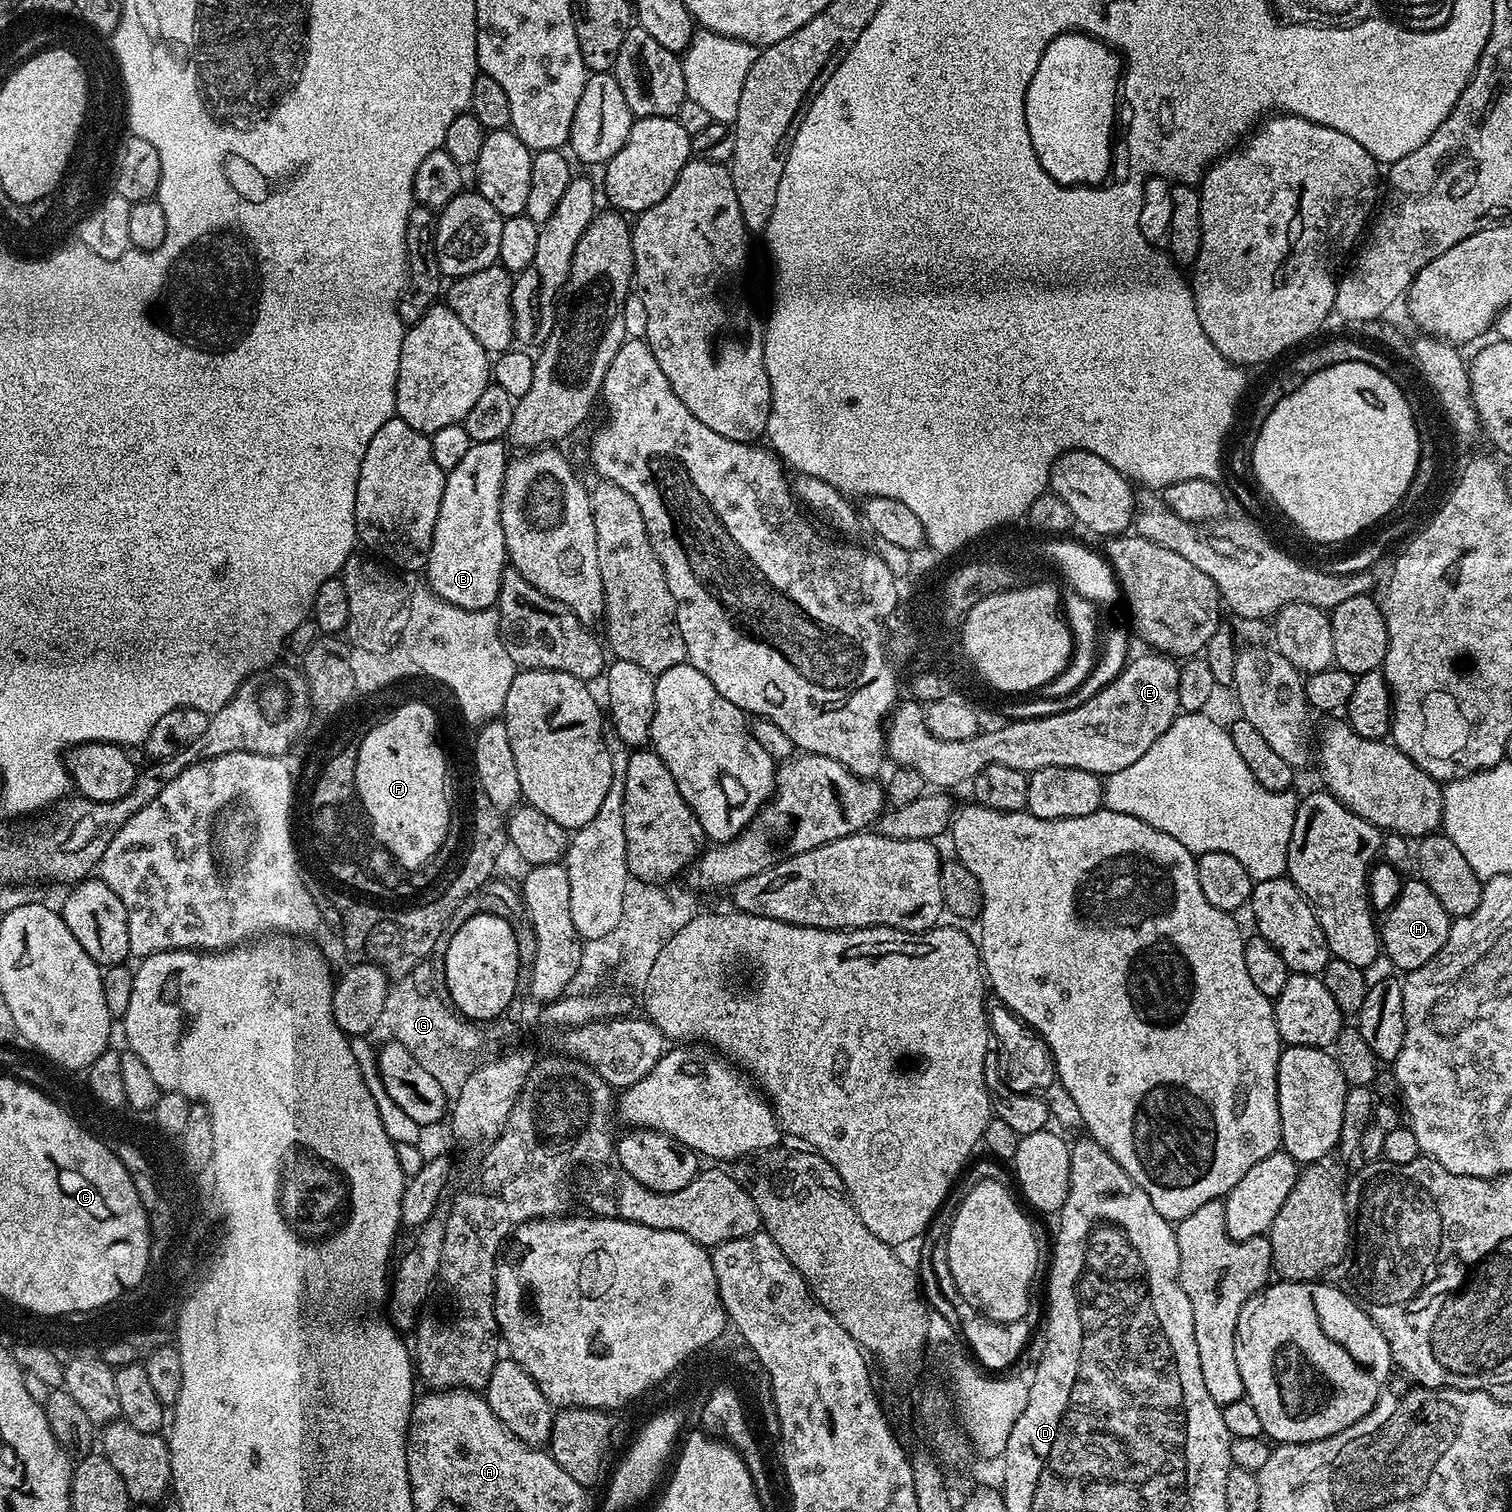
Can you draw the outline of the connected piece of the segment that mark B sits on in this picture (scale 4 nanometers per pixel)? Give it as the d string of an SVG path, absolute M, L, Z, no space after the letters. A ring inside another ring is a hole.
M504 440L472 443L458 466L444 478L442 502L426 565L426 584L440 600L466 610L493 607L504 580L508 551L502 534L500 499L509 462L504 448Z

